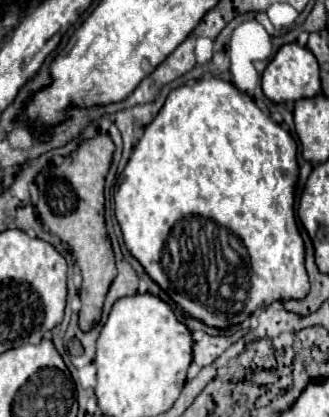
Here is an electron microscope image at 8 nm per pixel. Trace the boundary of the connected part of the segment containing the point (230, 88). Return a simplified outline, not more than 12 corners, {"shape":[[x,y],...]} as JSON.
{"shape":[[171,90],[115,192],[133,258],[231,328],[309,294],[297,144]]}

